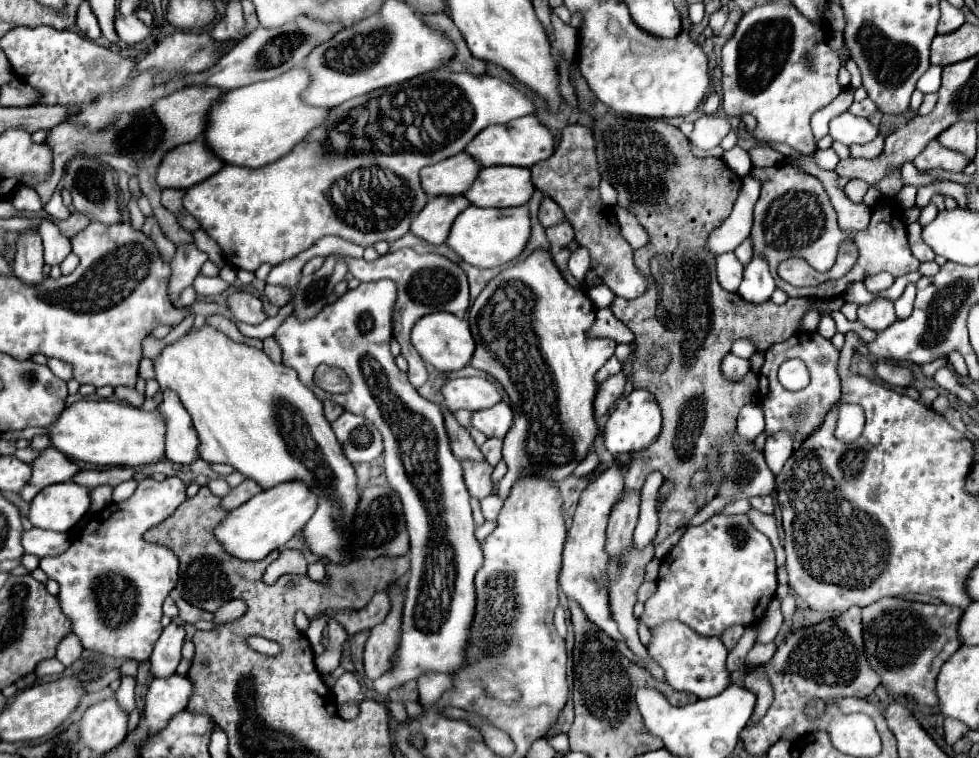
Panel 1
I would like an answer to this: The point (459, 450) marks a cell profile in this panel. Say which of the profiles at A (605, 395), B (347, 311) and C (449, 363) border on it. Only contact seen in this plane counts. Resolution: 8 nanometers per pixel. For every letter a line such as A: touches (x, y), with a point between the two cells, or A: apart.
A: apart
B: touches (448, 438)
C: apart

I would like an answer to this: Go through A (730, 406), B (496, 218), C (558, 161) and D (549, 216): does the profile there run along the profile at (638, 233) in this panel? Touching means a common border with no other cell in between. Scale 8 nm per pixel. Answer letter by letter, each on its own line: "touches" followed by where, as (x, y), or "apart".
A: touches (638, 222)
B: apart
C: touches (620, 229)
D: apart

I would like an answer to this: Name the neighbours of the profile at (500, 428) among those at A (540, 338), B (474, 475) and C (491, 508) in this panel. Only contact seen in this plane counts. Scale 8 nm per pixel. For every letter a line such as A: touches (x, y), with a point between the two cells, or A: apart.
A: touches (511, 422)
B: apart
C: apart

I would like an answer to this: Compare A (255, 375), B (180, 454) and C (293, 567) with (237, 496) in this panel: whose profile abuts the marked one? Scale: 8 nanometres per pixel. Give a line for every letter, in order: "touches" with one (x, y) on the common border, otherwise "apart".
A: touches (254, 481)
B: apart
C: apart

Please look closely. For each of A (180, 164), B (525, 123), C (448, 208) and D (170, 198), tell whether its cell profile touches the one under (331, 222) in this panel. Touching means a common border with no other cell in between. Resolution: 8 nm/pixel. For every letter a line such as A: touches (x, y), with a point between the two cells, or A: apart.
A: touches (205, 178)
B: touches (496, 123)
C: touches (416, 214)
D: touches (187, 210)

